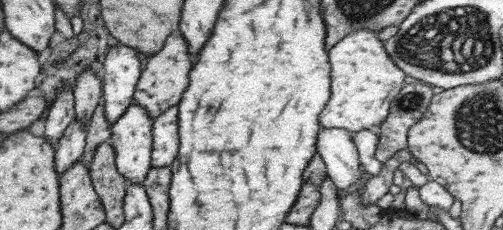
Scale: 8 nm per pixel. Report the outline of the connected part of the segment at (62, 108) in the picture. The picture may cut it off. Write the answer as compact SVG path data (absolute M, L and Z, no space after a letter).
M65 88L65 91L60 91L56 95L55 101L48 106L42 136L45 136L55 146L58 138L63 136L64 128L72 124L73 120L74 99L71 89Z

